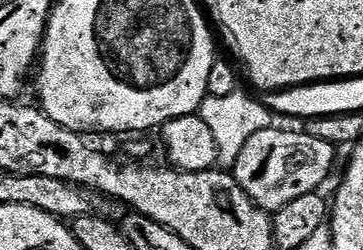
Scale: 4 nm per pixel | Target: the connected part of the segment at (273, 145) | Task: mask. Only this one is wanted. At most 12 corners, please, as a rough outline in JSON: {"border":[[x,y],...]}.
{"border":[[272,127],[257,131],[233,176],[274,215],[324,188],[336,146]]}

